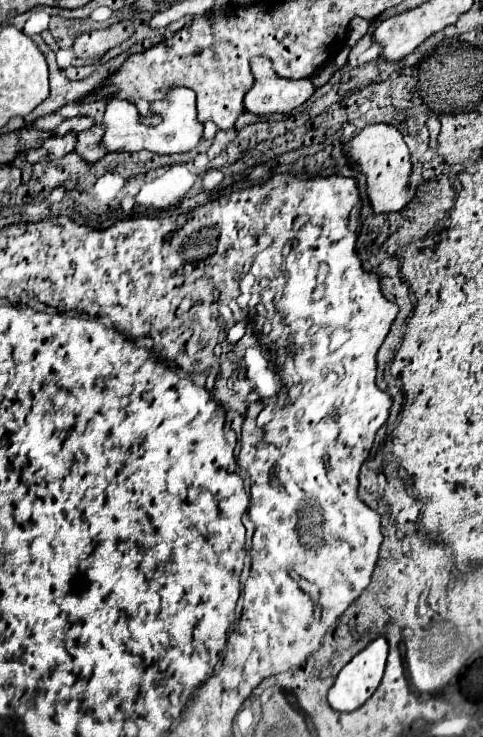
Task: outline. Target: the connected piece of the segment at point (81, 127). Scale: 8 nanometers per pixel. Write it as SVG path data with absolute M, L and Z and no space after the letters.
M73 117L73 119L65 119L55 131L53 131L53 137L65 137L69 133L81 133L81 131L87 131L93 127L93 119L89 117Z

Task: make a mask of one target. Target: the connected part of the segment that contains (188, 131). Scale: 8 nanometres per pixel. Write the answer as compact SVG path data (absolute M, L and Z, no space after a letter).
M173 85L167 89L167 97L151 103L151 111L161 117L159 125L145 125L141 123L141 115L137 111L137 105L133 101L113 97L107 101L107 111L103 115L103 139L101 145L109 151L155 151L159 155L173 155L173 153L189 153L197 147L203 125L197 121L195 113L195 93L187 87Z

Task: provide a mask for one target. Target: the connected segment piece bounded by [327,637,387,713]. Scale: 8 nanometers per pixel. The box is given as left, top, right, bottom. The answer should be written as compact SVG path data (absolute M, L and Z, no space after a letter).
M383 637L371 641L359 651L337 675L329 689L329 707L339 713L359 709L379 687L387 663L387 641Z

